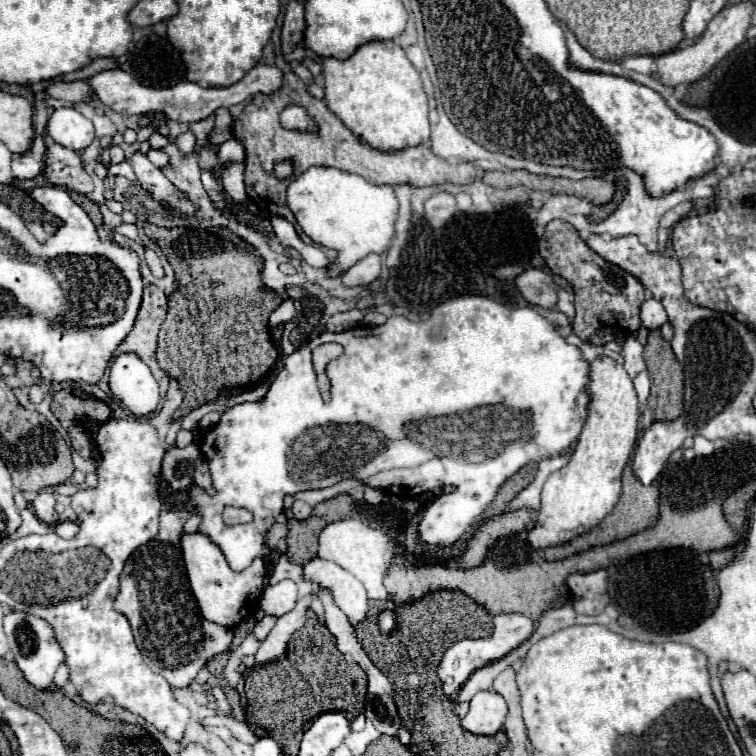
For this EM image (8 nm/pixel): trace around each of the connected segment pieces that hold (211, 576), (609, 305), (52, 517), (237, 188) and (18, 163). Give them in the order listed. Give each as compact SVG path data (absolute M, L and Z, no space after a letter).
M201 531L195 533L183 533L181 535L181 551L183 551L183 561L189 577L191 591L199 603L199 609L205 619L235 627L243 617L247 617L255 605L259 605L259 597L263 593L263 581L265 581L265 565L263 559L257 557L245 571L235 573L223 551Z
M551 221L545 227L545 233L539 241L539 253L545 259L547 267L553 273L567 279L575 291L577 317L573 319L573 331L583 343L589 343L589 337L597 331L597 325L601 325L601 323L617 325L629 333L635 333L641 327L639 309L645 301L643 285L627 271L623 271L617 265L611 265L603 257L599 257L581 239L581 235L575 227L571 227L565 221Z
M41 491L35 501L33 501L33 509L37 513L37 517L49 525L57 523L57 513L55 513L55 495L49 491Z
M243 163L227 165L227 169L223 169L219 175L221 175L225 191L229 193L229 197L235 203L241 203L241 205L249 205L251 203L247 193L245 193L245 183L243 183Z
M15 155L13 157L13 175L17 179L33 179L41 173L43 163L35 161L31 155Z

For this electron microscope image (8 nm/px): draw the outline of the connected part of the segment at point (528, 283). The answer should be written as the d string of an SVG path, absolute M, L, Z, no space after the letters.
M527 269L515 279L517 289L531 305L541 307L555 307L557 295L555 295L555 283L549 273L543 269Z

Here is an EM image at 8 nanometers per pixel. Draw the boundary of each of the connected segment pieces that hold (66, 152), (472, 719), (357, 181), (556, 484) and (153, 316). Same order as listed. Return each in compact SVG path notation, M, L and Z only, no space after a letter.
M51 143L45 153L45 177L53 185L71 187L71 191L89 195L93 191L93 181L83 169L83 161L77 151L67 149L59 143Z
M479 691L471 703L469 713L461 719L465 731L473 735L495 735L501 731L507 717L507 703L497 691Z
M311 167L307 169L301 177L297 177L287 191L287 203L289 209L295 213L297 223L309 235L315 243L323 247L331 247L337 251L337 259L327 265L327 275L337 277L343 271L347 271L351 265L361 261L363 257L371 253L385 253L391 245L391 239L395 235L395 221L397 221L397 211L399 203L395 197L395 191L391 185L373 185L365 181L361 175L347 173L335 167Z
M597 357L595 361L591 361L591 409L589 409L589 417L583 427L583 433L575 445L569 465L561 471L551 473L541 493L541 511L537 517L537 525L535 529L529 531L529 543L535 549L547 549L553 545L569 543L577 535L593 529L611 513L611 509L619 501L623 469L629 463L631 453L635 449L637 425L639 425L639 401L637 401L637 393L633 389L631 377L627 375L621 363L609 357Z
M147 285L143 291L143 303L135 319L135 327L127 335L123 345L117 349L117 355L135 353L139 359L143 359L149 365L153 377L159 381L161 391L167 391L169 377L157 365L155 347L157 347L157 331L165 321L165 313L167 313L167 295L159 287Z

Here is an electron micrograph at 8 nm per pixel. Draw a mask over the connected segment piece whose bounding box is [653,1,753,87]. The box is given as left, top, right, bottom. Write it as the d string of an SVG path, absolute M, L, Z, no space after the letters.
M747 1L735 3L735 5L727 5L719 15L713 17L713 21L707 25L705 33L701 35L701 39L697 39L693 45L681 49L681 51L671 51L665 53L657 59L657 71L653 73L655 77L659 77L661 81L667 81L667 85L681 85L681 83L693 83L699 77L703 77L705 73L709 73L729 51L733 51L737 45L743 43L743 37L749 29L749 17L751 17L753 5Z

